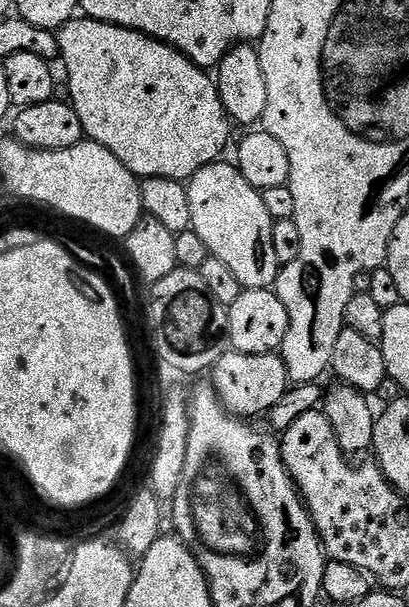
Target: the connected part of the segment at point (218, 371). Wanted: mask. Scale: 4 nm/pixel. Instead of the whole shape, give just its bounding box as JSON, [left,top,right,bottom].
[210,349,289,417]

